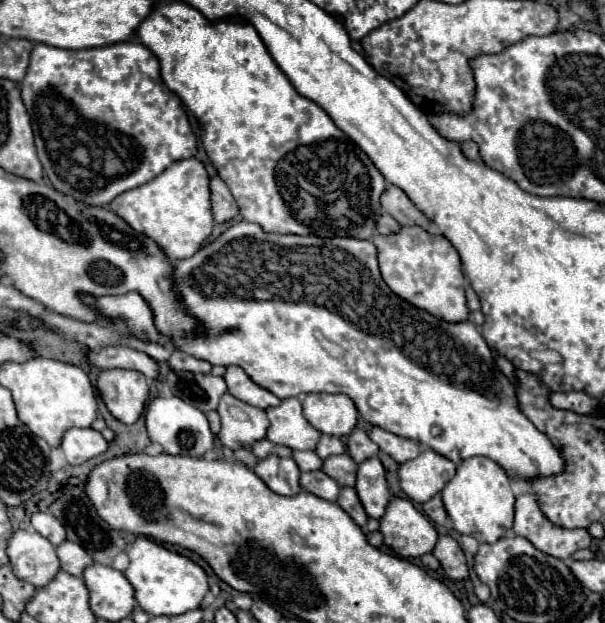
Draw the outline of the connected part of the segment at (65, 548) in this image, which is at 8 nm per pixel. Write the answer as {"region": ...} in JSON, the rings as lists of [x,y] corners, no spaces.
{"region":[[[63,541],[57,547],[57,555],[59,555],[59,561],[61,561],[61,569],[75,575],[75,577],[81,577],[83,569],[93,563],[91,557],[85,553],[85,549],[75,545],[73,541]]]}

